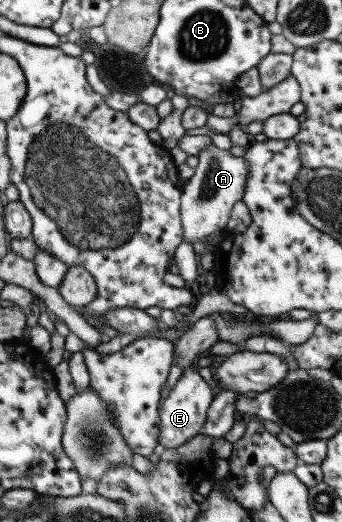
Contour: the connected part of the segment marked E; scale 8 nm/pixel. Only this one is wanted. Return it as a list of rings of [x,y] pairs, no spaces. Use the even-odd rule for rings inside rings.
[[[195,365],[184,368],[181,376],[164,397],[162,406],[157,408],[159,411],[157,437],[159,449],[178,447],[198,434],[205,422],[207,409],[214,395],[215,390],[210,389],[210,386],[204,382]]]

